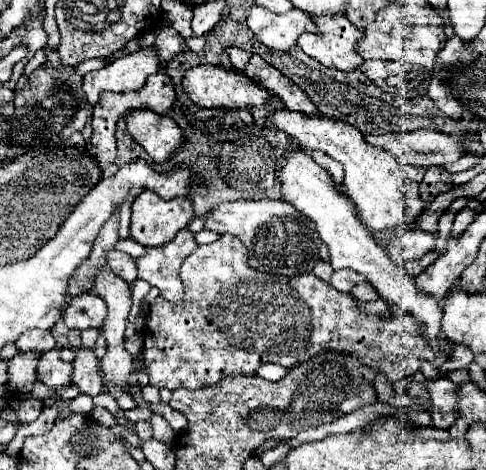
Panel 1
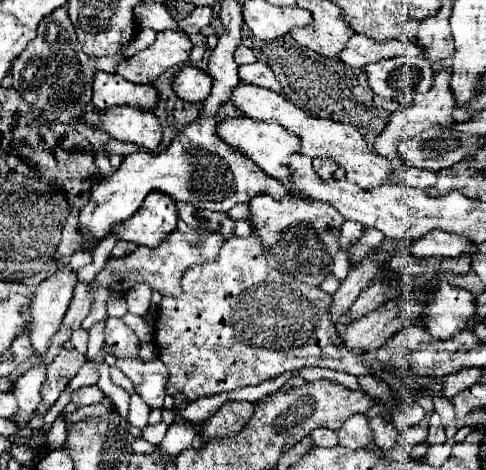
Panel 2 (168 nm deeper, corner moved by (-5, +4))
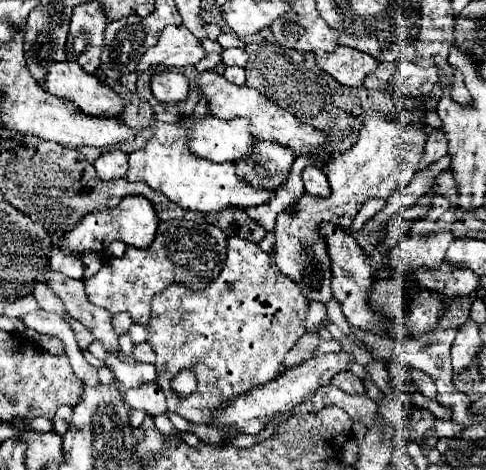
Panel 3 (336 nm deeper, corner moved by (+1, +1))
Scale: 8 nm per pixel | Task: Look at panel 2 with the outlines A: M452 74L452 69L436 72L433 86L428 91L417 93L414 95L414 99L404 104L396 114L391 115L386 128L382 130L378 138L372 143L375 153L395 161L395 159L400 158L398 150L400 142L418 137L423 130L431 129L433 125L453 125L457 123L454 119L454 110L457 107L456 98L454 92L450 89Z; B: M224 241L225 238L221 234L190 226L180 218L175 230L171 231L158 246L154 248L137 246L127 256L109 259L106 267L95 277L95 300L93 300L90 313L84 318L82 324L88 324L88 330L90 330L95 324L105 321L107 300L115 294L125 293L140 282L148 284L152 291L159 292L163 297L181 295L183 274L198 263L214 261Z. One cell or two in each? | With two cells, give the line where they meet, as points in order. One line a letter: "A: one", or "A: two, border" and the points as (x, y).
A: one
B: one

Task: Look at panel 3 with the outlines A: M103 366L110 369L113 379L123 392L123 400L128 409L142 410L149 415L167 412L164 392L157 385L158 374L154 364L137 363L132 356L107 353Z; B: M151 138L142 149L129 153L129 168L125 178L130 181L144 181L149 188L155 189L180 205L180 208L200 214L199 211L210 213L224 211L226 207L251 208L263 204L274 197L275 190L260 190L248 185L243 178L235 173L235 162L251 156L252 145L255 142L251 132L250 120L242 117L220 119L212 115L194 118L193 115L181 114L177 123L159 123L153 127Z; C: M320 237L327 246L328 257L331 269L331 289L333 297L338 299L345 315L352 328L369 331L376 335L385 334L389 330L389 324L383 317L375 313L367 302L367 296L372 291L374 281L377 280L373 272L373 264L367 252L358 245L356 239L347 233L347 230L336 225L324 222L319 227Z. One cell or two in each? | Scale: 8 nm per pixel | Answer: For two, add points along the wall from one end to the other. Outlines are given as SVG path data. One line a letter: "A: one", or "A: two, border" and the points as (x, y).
A: two, border (156, 383), (147, 382), (139, 384), (134, 388), (127, 388), (124, 391)
B: two, border (178, 122), (188, 130), (189, 140), (187, 145), (194, 154), (216, 162), (234, 162)
C: one

